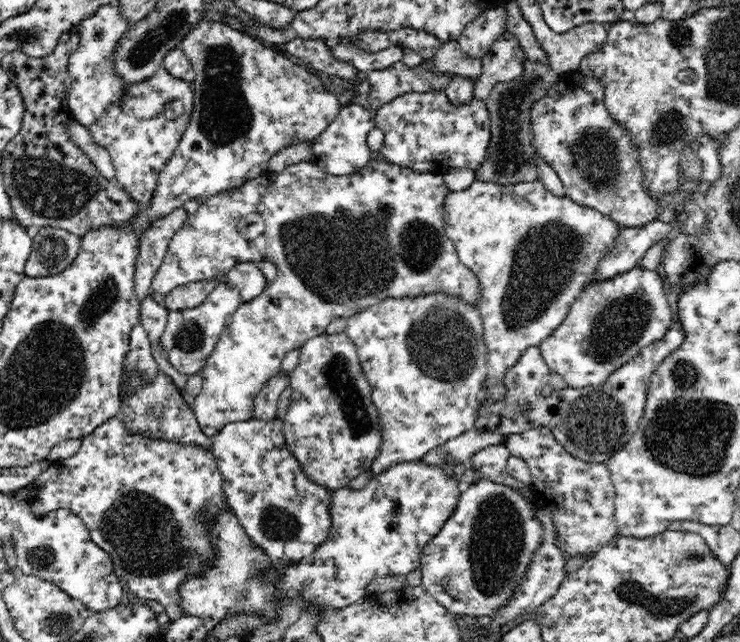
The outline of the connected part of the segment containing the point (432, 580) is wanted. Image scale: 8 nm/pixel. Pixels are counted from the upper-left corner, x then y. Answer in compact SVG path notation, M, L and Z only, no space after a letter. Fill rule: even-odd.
M481 479L462 492L452 516L442 530L426 544L420 562L421 584L436 601L452 614L473 617L489 615L511 597L511 592L523 578L534 551L542 540L543 528L536 518L534 503L523 498L518 490Z

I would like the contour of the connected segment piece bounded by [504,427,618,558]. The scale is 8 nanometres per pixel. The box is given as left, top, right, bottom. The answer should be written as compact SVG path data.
M534 428L508 436L504 444L512 456L524 459L531 470L535 507L550 511L558 548L568 558L598 552L615 535L615 488L604 462L586 462L572 456L548 429Z

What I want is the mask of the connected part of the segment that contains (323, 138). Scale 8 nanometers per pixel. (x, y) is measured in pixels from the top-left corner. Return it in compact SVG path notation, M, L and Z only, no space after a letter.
M361 105L341 106L336 118L311 143L314 158L312 163L331 176L349 175L366 166L371 160L371 151L366 143L368 132L375 127L375 113Z

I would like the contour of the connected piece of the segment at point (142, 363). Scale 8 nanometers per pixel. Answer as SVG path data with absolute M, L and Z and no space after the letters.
M141 322L134 325L134 328L131 330L129 343L129 352L126 353L123 375L134 371L135 368L137 368L138 372L144 372L147 379L160 374L158 363L153 358L148 333Z

